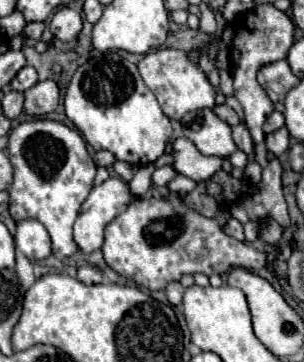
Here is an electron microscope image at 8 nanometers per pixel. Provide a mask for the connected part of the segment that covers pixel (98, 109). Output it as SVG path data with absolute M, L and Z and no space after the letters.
M117 52L101 54L97 58L91 58L83 66L79 66L67 86L63 104L65 104L65 112L69 120L77 126L77 130L95 150L109 150L117 156L117 160L129 162L133 166L145 166L145 164L155 162L165 152L165 146L169 144L171 134L173 134L171 120L161 112L153 92L141 80L137 66Z

